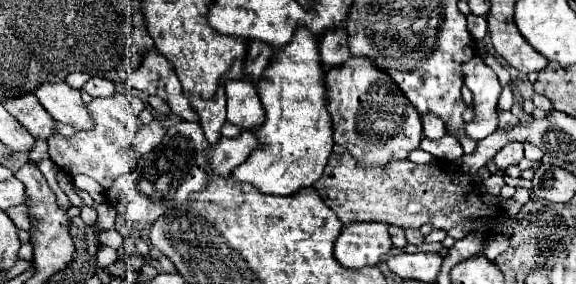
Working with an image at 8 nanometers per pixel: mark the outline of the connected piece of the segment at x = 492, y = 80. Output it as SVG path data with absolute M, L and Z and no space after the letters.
M473 56L463 66L463 78L465 86L469 86L469 90L473 92L473 104L477 114L477 120L467 124L467 134L473 140L483 140L497 130L495 104L501 96L501 84L497 74L479 56Z

